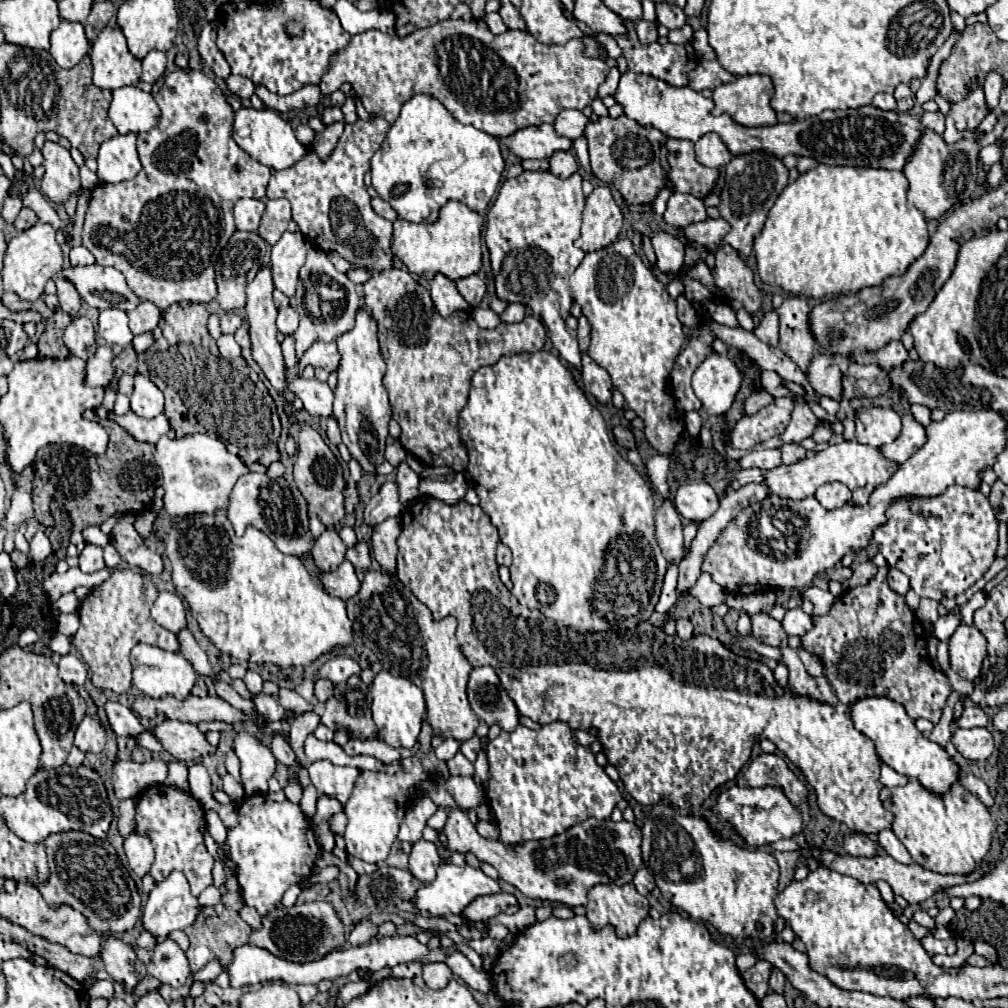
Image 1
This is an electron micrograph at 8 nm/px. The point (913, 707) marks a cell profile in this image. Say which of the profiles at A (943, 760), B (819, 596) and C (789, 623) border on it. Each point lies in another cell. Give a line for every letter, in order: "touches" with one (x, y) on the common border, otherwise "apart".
A: touches (889, 699)
B: touches (827, 612)
C: touches (811, 626)

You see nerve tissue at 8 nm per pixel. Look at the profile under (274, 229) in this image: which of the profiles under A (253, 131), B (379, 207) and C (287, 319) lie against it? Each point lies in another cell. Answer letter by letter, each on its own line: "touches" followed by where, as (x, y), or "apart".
A: apart
B: apart
C: apart

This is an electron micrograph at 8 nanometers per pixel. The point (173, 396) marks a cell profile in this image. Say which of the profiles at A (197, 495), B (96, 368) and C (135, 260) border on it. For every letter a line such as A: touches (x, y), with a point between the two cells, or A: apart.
A: touches (219, 439)
B: touches (113, 372)
C: touches (185, 302)

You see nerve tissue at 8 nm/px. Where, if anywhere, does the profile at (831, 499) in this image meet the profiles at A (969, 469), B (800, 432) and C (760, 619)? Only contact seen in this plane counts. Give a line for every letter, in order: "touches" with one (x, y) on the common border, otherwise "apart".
A: touches (826, 507)
B: apart
C: apart

